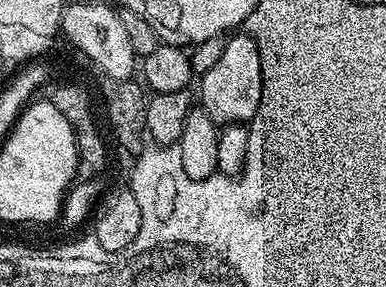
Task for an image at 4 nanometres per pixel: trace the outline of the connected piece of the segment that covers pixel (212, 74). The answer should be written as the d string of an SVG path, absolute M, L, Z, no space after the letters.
M248 34L231 35L222 53L214 60L214 65L202 76L202 100L200 106L215 124L245 125L253 120L262 97L262 71L260 70L260 50L258 41Z

